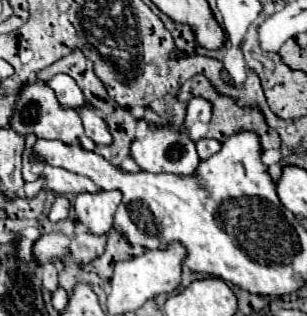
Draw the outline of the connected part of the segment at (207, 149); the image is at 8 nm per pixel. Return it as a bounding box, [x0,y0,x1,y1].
[197,139,221,159]

